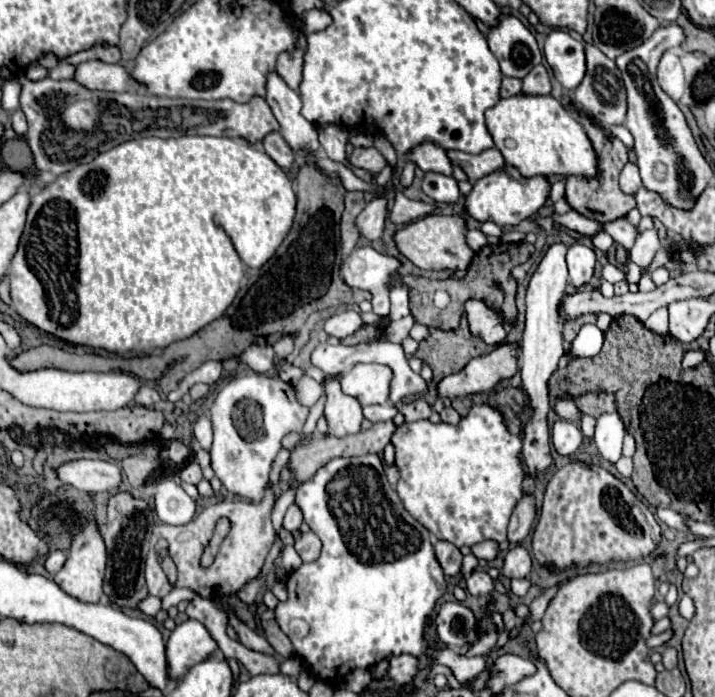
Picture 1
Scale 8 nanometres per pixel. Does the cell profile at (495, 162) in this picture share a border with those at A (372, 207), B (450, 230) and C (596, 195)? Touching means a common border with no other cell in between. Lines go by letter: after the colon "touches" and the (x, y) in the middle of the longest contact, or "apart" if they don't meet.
A: apart
B: apart
C: apart

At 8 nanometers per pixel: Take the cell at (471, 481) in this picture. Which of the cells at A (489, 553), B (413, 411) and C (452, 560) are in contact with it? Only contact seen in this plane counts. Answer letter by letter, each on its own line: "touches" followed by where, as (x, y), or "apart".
A: touches (485, 540)
B: touches (417, 420)
C: touches (448, 542)

